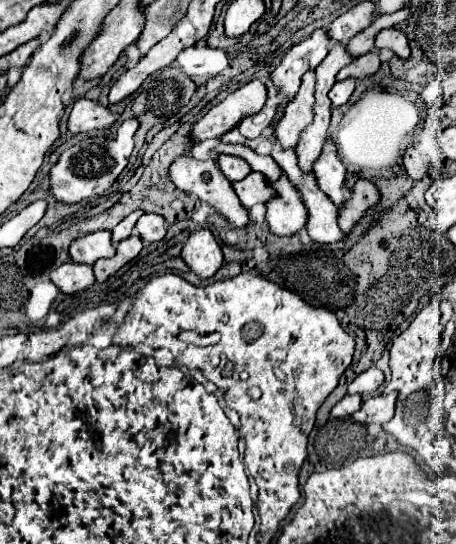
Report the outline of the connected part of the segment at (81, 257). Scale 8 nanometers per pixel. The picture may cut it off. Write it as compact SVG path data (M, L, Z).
M94 231L84 237L78 237L70 245L70 257L74 263L88 265L102 257L114 257L114 243L110 241L110 231Z

